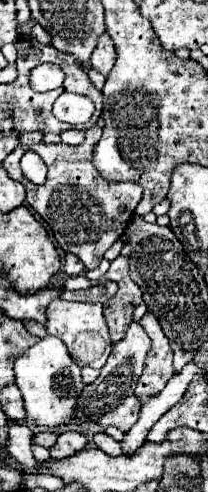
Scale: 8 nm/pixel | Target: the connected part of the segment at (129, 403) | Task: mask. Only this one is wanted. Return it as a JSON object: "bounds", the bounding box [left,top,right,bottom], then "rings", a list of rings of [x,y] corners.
{"bounds":[99,396,141,432],"rings":[[[129,396],[129,398],[125,398],[125,400],[119,404],[119,408],[111,410],[109,414],[105,414],[105,416],[99,420],[99,424],[101,424],[103,428],[107,428],[107,426],[117,426],[117,428],[121,428],[123,432],[127,432],[127,430],[137,422],[139,408],[141,408],[141,402],[139,402],[135,396]]]}

